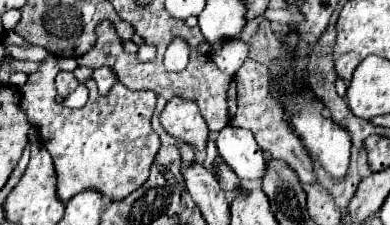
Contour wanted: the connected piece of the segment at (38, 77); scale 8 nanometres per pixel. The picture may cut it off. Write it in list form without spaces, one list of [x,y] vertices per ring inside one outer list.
[[[56,57],[44,59],[38,67],[38,71],[28,75],[28,81],[24,87],[20,87],[22,95],[22,107],[28,115],[28,121],[32,127],[38,129],[40,141],[46,147],[46,151],[52,155],[56,179],[58,179],[58,199],[62,203],[68,203],[76,193],[94,189],[106,199],[120,201],[126,199],[132,191],[142,187],[150,175],[150,165],[160,149],[160,139],[150,127],[150,117],[156,107],[156,93],[154,91],[130,91],[122,83],[116,83],[108,95],[100,95],[96,89],[94,79],[90,79],[86,85],[90,89],[90,99],[81,108],[68,108],[56,101],[55,77],[59,73]]]

